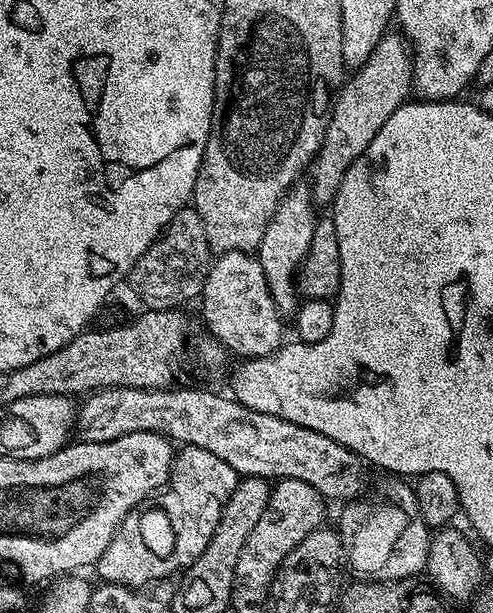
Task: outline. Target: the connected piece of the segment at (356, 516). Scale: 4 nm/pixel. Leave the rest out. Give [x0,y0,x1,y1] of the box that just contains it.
[336,478,430,582]

